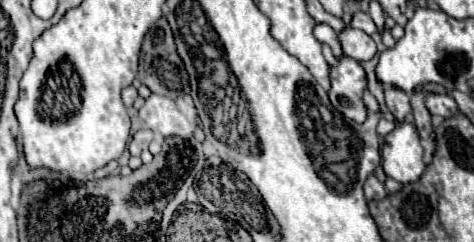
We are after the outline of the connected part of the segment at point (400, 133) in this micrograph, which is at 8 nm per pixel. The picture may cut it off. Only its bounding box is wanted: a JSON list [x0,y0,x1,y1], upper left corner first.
[381,123,425,183]

